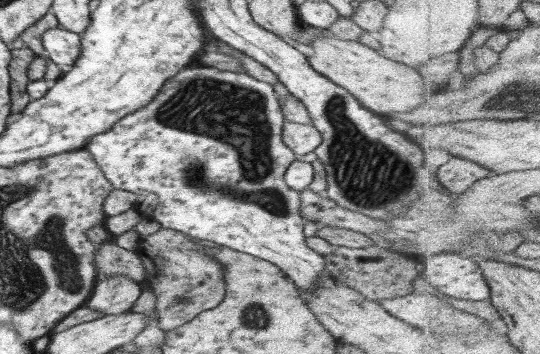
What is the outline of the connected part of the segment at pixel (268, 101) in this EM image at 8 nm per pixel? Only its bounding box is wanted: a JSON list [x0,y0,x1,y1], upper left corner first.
[84,63,327,296]

